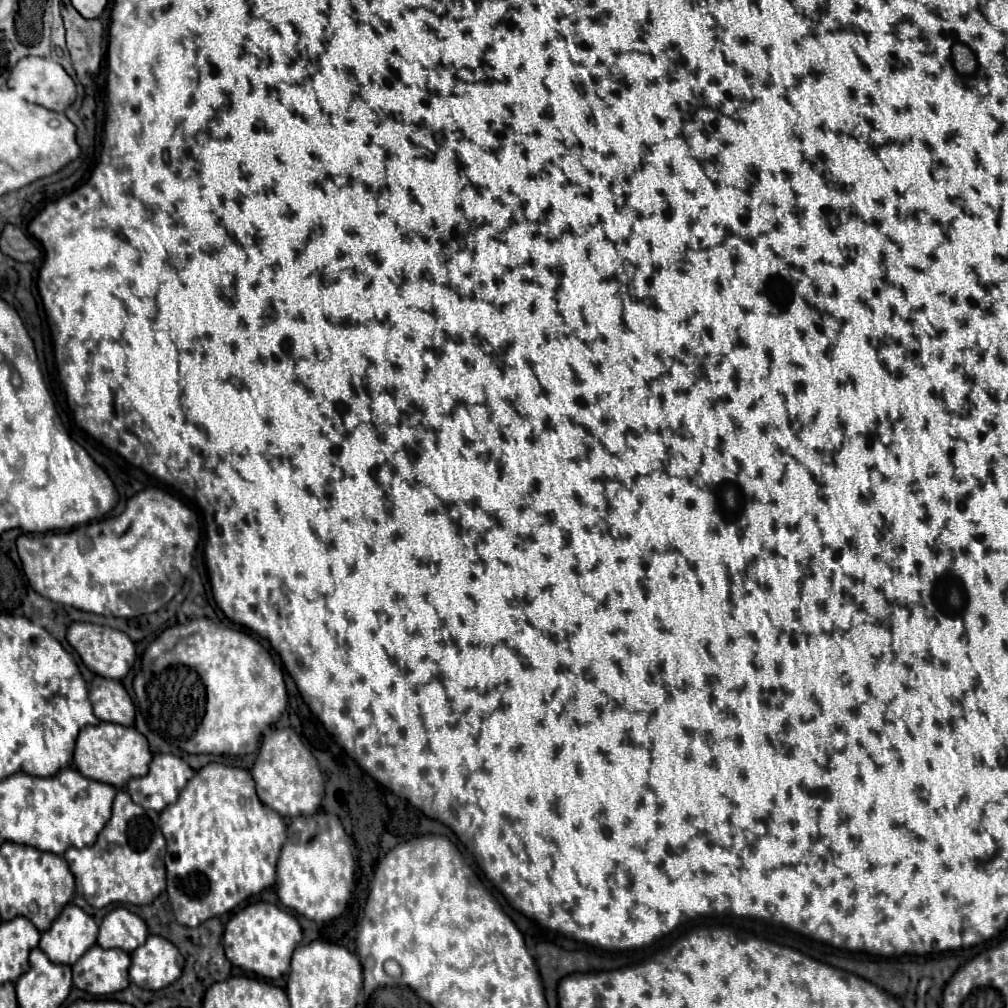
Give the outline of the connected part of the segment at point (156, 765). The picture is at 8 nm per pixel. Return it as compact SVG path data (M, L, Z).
M156 754L152 758L150 772L128 782L128 794L136 804L162 812L168 804L176 802L178 794L192 776L194 770L180 756Z

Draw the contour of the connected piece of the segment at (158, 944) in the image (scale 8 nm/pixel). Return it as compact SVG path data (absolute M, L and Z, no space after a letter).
M150 936L144 946L132 952L130 978L144 990L160 990L176 982L184 968L184 956L174 944L160 936Z

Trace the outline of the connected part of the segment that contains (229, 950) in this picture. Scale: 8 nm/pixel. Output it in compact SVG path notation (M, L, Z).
M256 902L240 910L230 918L224 930L224 951L226 958L264 980L276 980L290 968L294 948L302 941L302 929L296 918L274 904Z

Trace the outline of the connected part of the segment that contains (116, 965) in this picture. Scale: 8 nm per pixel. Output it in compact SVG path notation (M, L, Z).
M92 946L74 966L74 986L92 994L92 996L106 996L128 988L128 966L130 954L112 948L104 950L100 946Z

